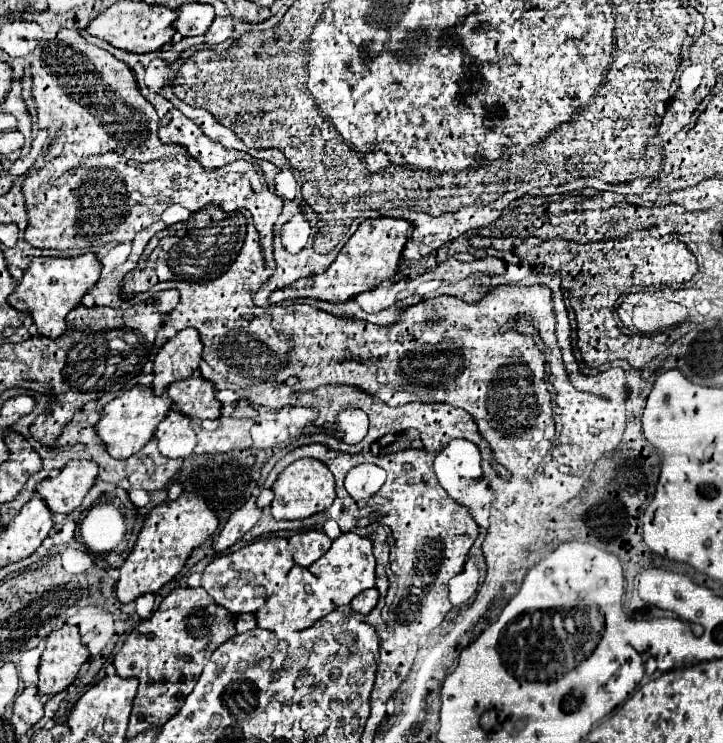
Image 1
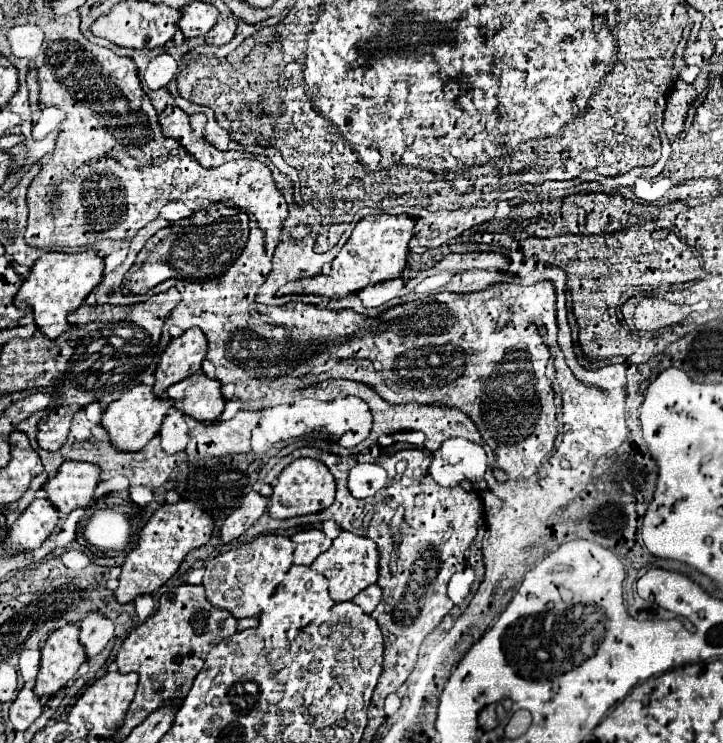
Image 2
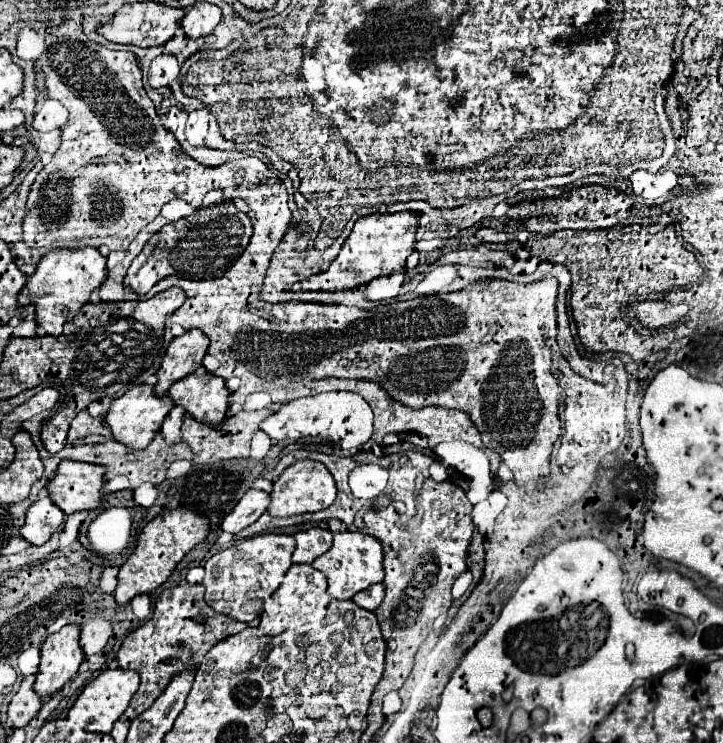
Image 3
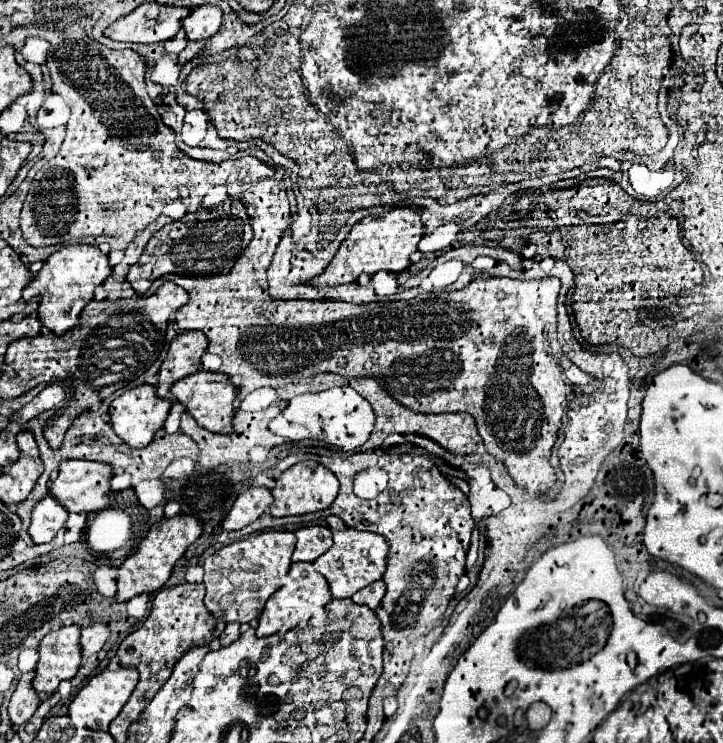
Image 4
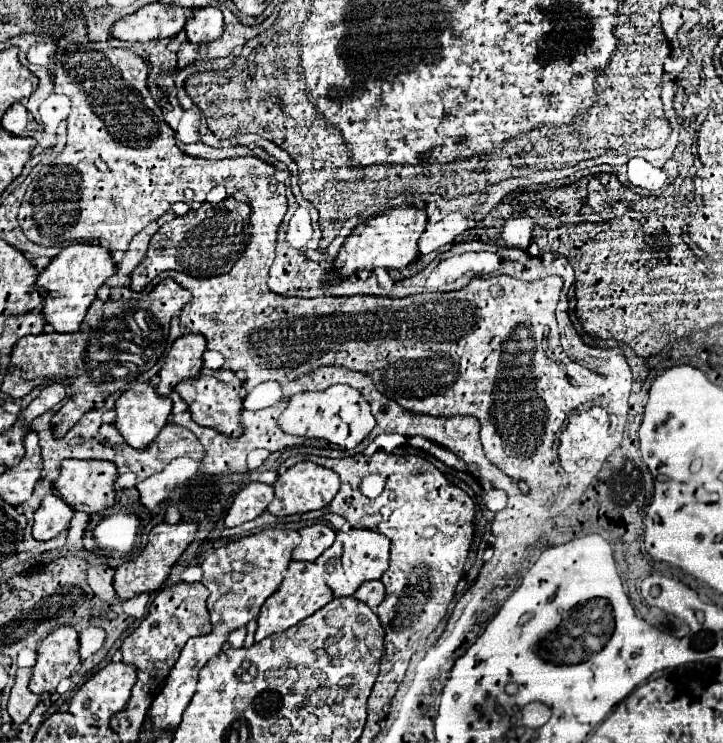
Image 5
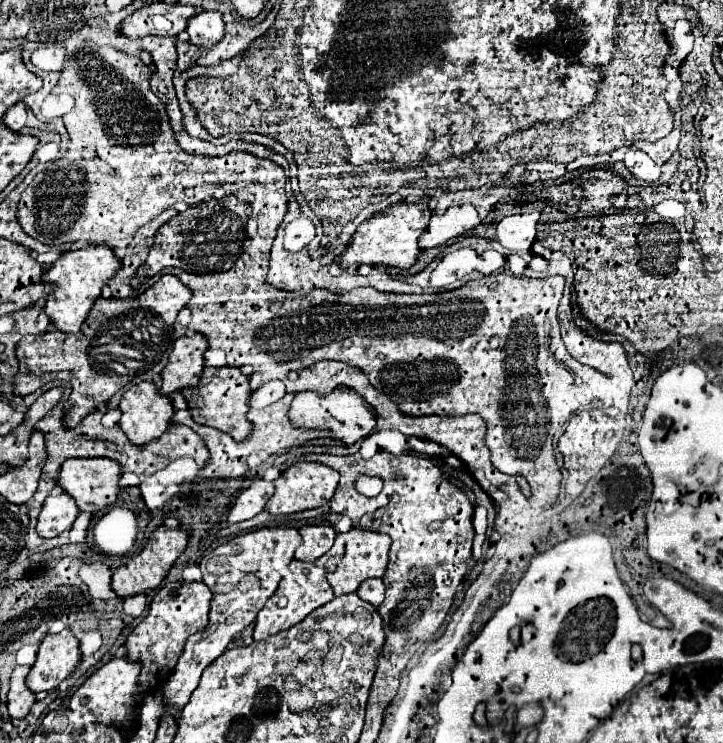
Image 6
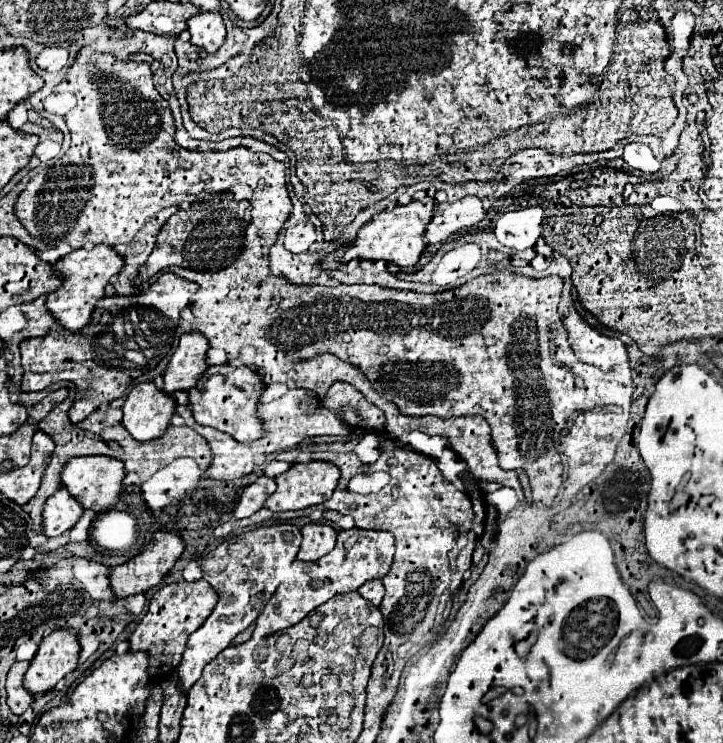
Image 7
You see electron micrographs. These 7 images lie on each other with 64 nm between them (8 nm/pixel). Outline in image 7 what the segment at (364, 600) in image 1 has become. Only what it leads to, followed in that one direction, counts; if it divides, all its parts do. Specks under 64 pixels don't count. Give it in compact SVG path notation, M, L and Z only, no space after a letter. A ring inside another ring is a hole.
M370 580L368 584L364 584L360 590L358 590L360 596L364 596L366 600L370 600L374 606L378 606L382 602L382 596L384 596L384 586L382 586L382 580Z

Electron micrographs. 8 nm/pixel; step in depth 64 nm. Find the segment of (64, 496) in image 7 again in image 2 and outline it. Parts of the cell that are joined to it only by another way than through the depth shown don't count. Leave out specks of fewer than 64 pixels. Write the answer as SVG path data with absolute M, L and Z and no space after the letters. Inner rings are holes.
M34 500L16 520L16 524L10 530L8 540L4 542L4 548L10 550L34 550L42 546L42 542L52 534L52 530L58 524L58 510L46 500Z

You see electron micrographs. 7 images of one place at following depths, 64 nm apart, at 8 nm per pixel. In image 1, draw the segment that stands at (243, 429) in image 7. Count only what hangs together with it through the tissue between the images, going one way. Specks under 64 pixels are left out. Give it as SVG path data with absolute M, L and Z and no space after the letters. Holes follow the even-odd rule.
M200 374L170 384L168 396L172 398L172 410L190 418L216 420L220 416L222 404L216 400L216 386Z

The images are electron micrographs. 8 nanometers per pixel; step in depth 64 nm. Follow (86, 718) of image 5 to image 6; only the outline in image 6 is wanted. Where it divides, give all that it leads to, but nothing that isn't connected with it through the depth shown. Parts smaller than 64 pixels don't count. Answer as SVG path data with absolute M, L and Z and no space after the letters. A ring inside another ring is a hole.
M112 658L102 668L98 668L86 682L72 694L69 706L76 714L76 720L86 722L104 722L106 724L124 724L136 716L136 696L138 696L138 674L140 662L130 662L126 658Z

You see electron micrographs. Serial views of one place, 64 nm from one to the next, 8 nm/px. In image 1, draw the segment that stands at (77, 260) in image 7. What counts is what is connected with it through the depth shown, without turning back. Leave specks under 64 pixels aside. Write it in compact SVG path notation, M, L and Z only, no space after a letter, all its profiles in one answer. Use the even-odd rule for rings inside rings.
M88 252L76 258L36 258L24 272L24 278L16 286L14 294L8 298L8 302L16 310L26 310L32 314L32 320L40 332L40 336L58 338L66 332L66 314L76 308L82 300L82 296L98 282L102 272L102 264L98 262L96 254Z

